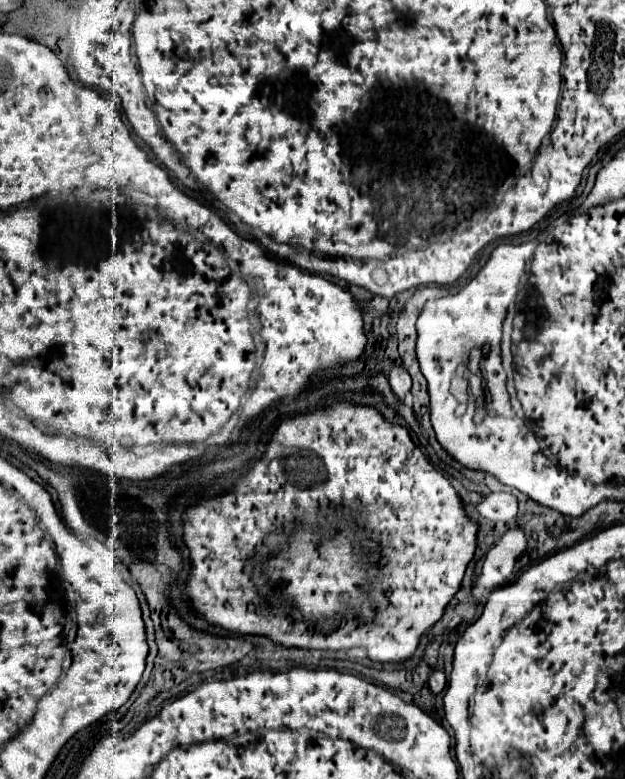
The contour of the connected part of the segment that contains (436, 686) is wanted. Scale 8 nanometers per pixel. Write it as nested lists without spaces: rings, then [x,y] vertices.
[[[433,671],[431,675],[429,675],[429,689],[431,689],[431,693],[435,693],[435,695],[439,695],[443,689],[445,689],[445,683],[447,683],[447,679],[445,679],[445,673],[443,671]]]

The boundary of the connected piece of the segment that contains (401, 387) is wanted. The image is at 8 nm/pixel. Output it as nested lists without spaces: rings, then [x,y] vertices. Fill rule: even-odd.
[[[403,365],[391,367],[391,371],[389,371],[389,383],[391,383],[391,389],[395,391],[395,395],[397,395],[399,399],[405,399],[405,395],[407,395],[409,389],[411,389],[411,377],[409,377],[409,373],[405,371]]]

